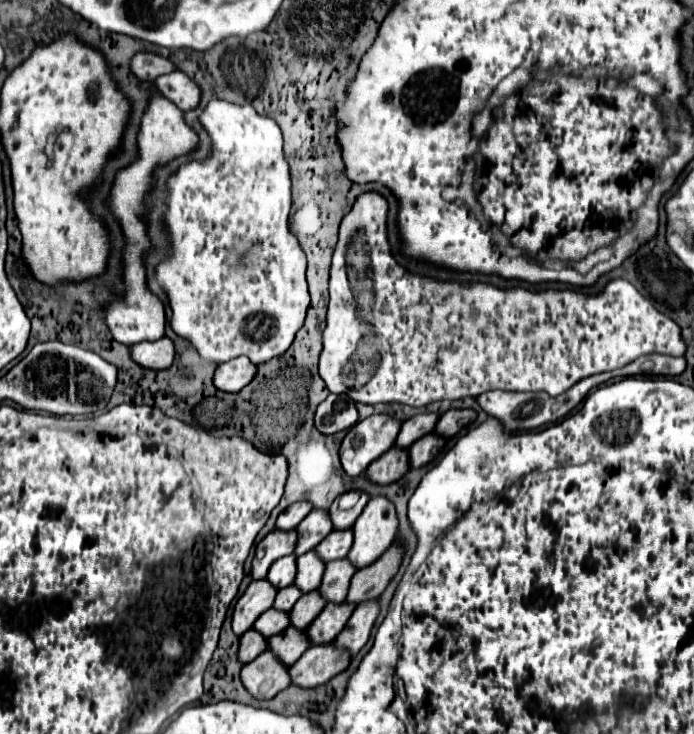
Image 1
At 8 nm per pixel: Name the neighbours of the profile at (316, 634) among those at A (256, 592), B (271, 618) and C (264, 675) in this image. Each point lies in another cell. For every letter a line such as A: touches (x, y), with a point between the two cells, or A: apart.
A: apart
B: apart
C: apart

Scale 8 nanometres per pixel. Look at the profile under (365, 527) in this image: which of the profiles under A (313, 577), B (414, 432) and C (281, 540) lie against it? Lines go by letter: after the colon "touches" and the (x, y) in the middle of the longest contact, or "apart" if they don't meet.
A: apart
B: apart
C: apart

